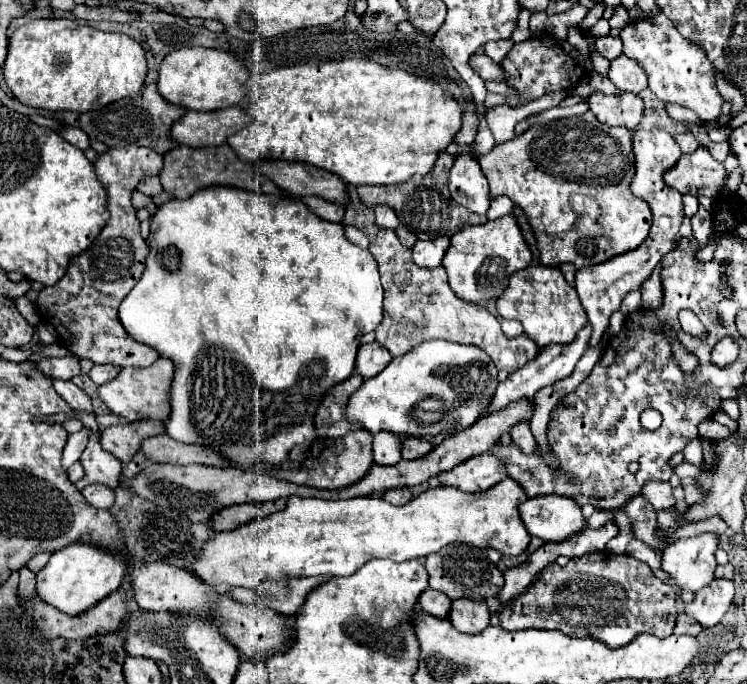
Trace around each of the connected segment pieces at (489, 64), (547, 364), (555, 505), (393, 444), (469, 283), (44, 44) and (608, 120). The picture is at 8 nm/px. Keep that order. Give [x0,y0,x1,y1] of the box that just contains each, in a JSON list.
[[469,54,507,82],[481,324,593,416],[519,496,587,542],[373,430,401,466],[443,214,531,302],[3,20,147,112],[589,92,643,130]]

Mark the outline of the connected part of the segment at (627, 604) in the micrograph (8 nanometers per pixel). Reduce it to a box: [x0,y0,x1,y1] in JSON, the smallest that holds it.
[501,550,677,646]

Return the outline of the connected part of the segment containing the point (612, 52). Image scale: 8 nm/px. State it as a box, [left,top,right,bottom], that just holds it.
[595,36,621,60]

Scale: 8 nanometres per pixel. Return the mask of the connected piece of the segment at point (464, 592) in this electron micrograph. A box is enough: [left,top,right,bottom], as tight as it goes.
[425,548,503,600]

